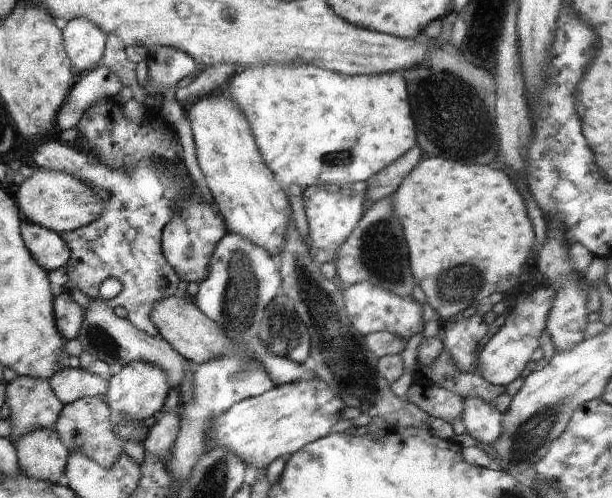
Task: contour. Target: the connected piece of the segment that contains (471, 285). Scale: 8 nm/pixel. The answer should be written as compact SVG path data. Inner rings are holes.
M423 156L423 158L419 160L419 164L415 164L415 166L411 168L411 172L403 178L399 184L399 188L395 190L393 194L393 212L395 212L395 216L399 218L401 226L403 226L403 236L407 241L410 254L410 269L416 282L419 283L419 286L425 293L426 306L435 310L435 317L441 322L454 319L463 312L463 310L469 308L472 302L476 302L477 304L481 303L485 296L491 296L491 294L495 292L505 294L507 290L511 290L511 288L519 282L519 276L521 276L521 272L523 272L523 266L527 264L529 254L532 252L531 246L533 246L533 242L536 242L533 226L527 215L525 202L523 202L521 194L517 192L515 182L509 178L506 171L494 165L474 164L471 166L469 164L459 164L443 157Z

